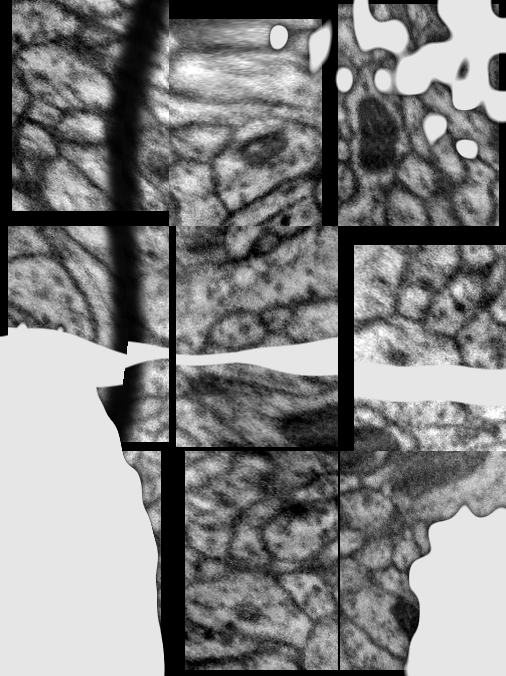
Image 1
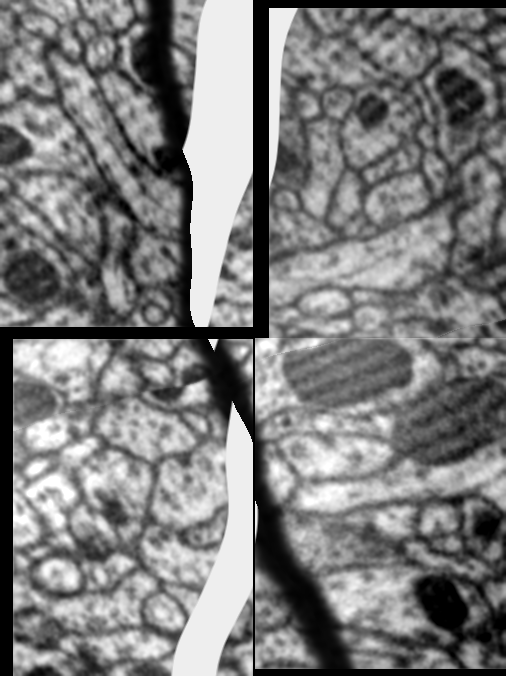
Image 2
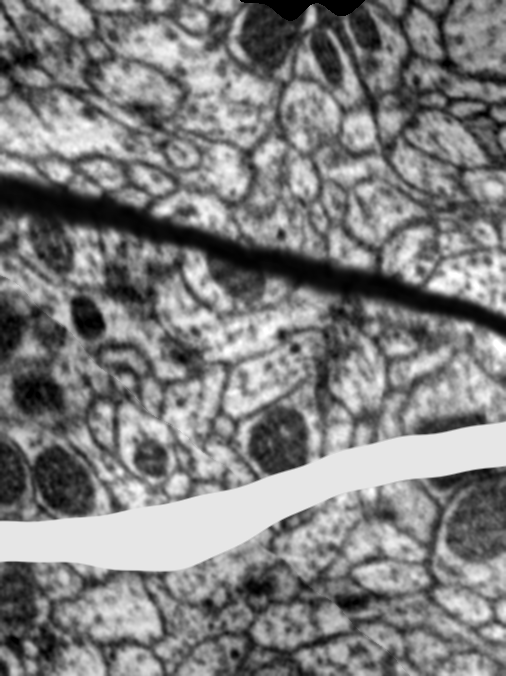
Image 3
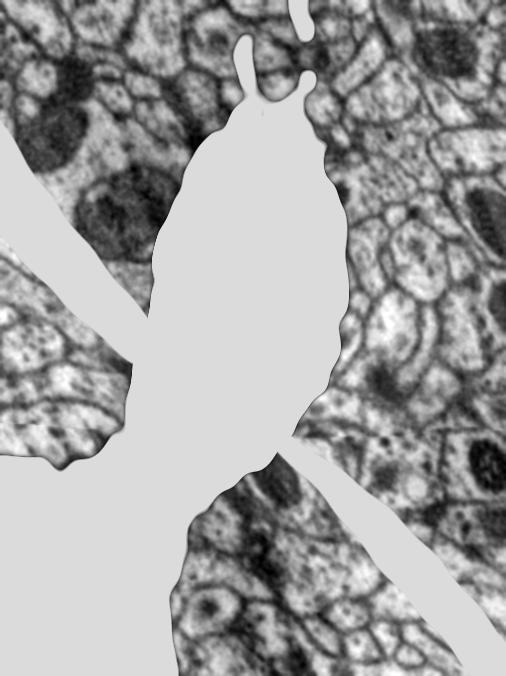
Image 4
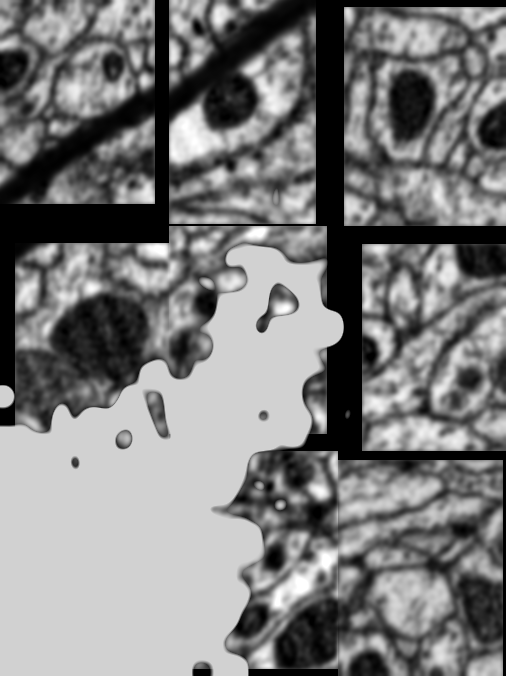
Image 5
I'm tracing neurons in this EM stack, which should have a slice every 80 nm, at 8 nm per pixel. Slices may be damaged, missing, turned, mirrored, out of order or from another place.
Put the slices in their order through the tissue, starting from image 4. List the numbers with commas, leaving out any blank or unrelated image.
4, 3, 5, 2, 1

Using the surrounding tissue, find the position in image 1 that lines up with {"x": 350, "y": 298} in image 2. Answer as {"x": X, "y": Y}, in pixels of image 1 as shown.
{"x": 269, "y": 322}

